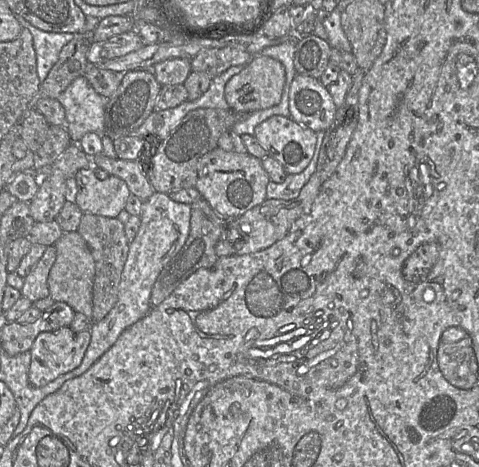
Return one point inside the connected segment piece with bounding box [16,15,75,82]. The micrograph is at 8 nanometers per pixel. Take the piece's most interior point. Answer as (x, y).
(47, 45)

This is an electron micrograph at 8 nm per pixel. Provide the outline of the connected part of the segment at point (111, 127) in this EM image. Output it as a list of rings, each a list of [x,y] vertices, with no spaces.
[[[132,70],[122,75],[122,82],[116,92],[108,99],[105,112],[104,134],[112,140],[129,136],[155,110],[155,103],[161,85],[151,70]]]

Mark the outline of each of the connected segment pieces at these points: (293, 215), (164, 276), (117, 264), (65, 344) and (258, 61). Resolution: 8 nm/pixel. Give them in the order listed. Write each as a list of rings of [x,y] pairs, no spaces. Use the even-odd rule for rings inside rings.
[[[316,171],[302,187],[298,197],[292,200],[266,199],[261,204],[239,216],[238,222],[242,227],[242,238],[234,244],[236,255],[246,255],[263,250],[283,238],[299,217],[310,213],[313,202],[319,194],[322,181]],[[249,224],[250,231],[243,234],[243,225]]]
[[[204,199],[191,204],[190,231],[181,249],[159,273],[151,291],[151,308],[160,305],[190,275],[201,268],[212,267],[217,261],[216,245],[225,239],[228,219],[218,215]]]
[[[84,213],[77,232],[86,241],[95,262],[92,322],[98,322],[111,311],[118,300],[119,285],[130,243],[125,235],[124,224],[118,218]]]
[[[70,327],[40,333],[29,351],[29,383],[33,387],[42,387],[77,368],[90,340],[90,330],[75,332]]]
[[[254,55],[243,70],[230,78],[224,96],[230,107],[238,113],[251,113],[277,105],[285,84],[285,69],[278,60],[264,55]]]

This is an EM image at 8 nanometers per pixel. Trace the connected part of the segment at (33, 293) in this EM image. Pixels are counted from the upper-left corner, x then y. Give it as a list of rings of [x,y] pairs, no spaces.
[[[55,246],[46,247],[41,259],[37,262],[30,273],[24,278],[24,284],[20,293],[31,302],[48,297],[48,277],[50,270],[56,260]]]

